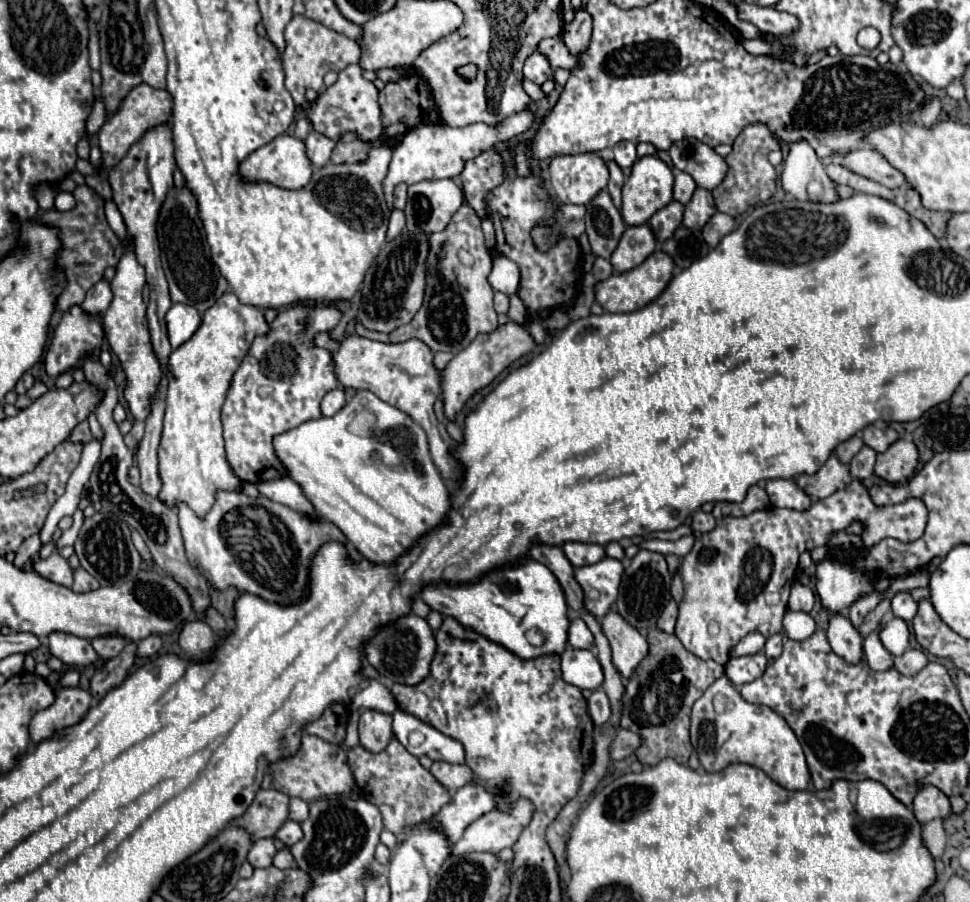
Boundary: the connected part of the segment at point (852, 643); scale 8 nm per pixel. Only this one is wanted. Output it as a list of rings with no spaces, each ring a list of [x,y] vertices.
[[[832,613],[828,621],[828,641],[836,655],[844,657],[848,663],[862,661],[862,637],[850,619],[842,613]]]

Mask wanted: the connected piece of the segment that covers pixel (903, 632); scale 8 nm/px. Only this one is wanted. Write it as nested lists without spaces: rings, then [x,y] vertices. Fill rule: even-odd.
[[[892,619],[886,623],[886,627],[880,631],[880,641],[882,645],[892,653],[892,655],[902,655],[908,649],[910,643],[910,631],[908,625],[900,619]]]

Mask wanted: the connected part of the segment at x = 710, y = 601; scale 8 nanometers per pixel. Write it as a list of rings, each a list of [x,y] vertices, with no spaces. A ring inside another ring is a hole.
[[[852,479],[844,489],[832,493],[824,501],[814,501],[806,511],[770,507],[744,517],[724,517],[722,523],[710,533],[696,535],[692,551],[682,559],[680,573],[684,581],[684,601],[680,603],[676,635],[682,641],[682,645],[696,657],[714,659],[716,663],[726,665],[730,651],[738,645],[738,641],[744,635],[758,631],[764,637],[770,637],[772,633],[778,633],[782,629],[782,617],[788,609],[790,587],[796,581],[800,553],[812,551],[818,545],[828,545],[828,541],[836,533],[848,529],[854,521],[862,523],[862,541],[866,547],[876,545],[876,541],[882,541],[884,537],[894,537],[902,543],[910,543],[922,537],[926,529],[926,517],[928,511],[924,503],[916,499],[904,501],[900,505],[876,507],[868,495],[868,489],[858,479]],[[712,621],[718,625],[718,633],[710,633]]]

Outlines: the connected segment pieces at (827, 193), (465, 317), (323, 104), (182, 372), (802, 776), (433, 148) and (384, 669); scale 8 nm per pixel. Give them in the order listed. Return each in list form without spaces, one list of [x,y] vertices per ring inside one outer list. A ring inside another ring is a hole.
[[[798,139],[790,145],[790,153],[784,161],[782,171],[782,187],[786,193],[792,193],[800,201],[832,203],[838,199],[836,189],[824,171],[822,161],[816,157],[814,149],[806,139]],[[810,183],[818,183],[822,189],[822,195],[818,195],[816,199],[808,193]]]
[[[462,205],[448,229],[432,233],[432,249],[428,255],[428,285],[424,305],[416,317],[390,333],[392,343],[410,339],[424,341],[432,351],[460,353],[476,335],[492,333],[498,327],[498,317],[492,307],[494,291],[486,285],[486,245],[480,229],[480,217],[470,205]]]
[[[348,65],[338,73],[338,81],[330,85],[324,93],[318,95],[316,101],[304,105],[304,115],[314,127],[314,131],[326,135],[332,141],[340,141],[344,133],[354,133],[360,141],[376,143],[384,137],[384,125],[382,125],[382,111],[378,105],[378,89],[374,83],[364,79],[360,65]]]
[[[224,293],[220,301],[208,313],[202,315],[202,325],[198,331],[182,343],[178,349],[170,353],[168,359],[168,395],[166,395],[166,415],[164,415],[164,431],[162,441],[158,449],[158,461],[160,461],[160,481],[162,489],[158,493],[158,499],[168,505],[170,509],[176,509],[178,503],[186,503],[196,517],[204,519],[212,505],[216,503],[216,491],[238,491],[242,481],[234,475],[230,463],[226,461],[224,453],[224,437],[222,437],[222,423],[220,423],[220,409],[226,399],[226,391],[230,387],[230,379],[234,371],[238,369],[240,361],[248,353],[252,341],[258,335],[266,335],[270,331],[270,325],[264,319],[264,311],[256,309],[252,305],[242,305],[234,293]]]
[[[726,675],[716,679],[694,703],[690,737],[698,759],[706,771],[720,771],[730,763],[748,763],[768,773],[768,777],[772,777],[784,789],[804,791],[810,785],[810,769],[790,725],[770,707],[744,701]],[[718,693],[722,693],[724,707],[728,707],[722,713],[716,713],[714,709],[714,697]]]
[[[526,109],[522,113],[518,113],[516,117],[512,117],[512,121],[504,121],[504,125],[500,125],[500,129],[492,129],[490,125],[466,125],[466,127],[448,127],[448,125],[438,125],[438,123],[422,123],[414,129],[410,129],[404,139],[400,141],[400,145],[396,147],[396,153],[392,155],[392,165],[388,171],[388,177],[384,179],[384,193],[388,197],[388,207],[392,209],[392,191],[394,185],[398,183],[418,183],[424,179],[458,179],[464,165],[478,157],[480,153],[492,149],[498,141],[504,139],[512,139],[518,137],[522,133],[526,133],[528,129],[532,129],[536,125],[536,113],[534,109]]]
[[[406,613],[398,617],[394,625],[392,621],[386,625],[380,625],[374,631],[374,635],[362,645],[362,653],[366,661],[380,673],[380,677],[390,679],[394,683],[404,683],[404,685],[416,685],[428,675],[434,651],[436,651],[436,641],[428,623],[414,613]],[[392,659],[394,659],[394,677],[392,677]]]

